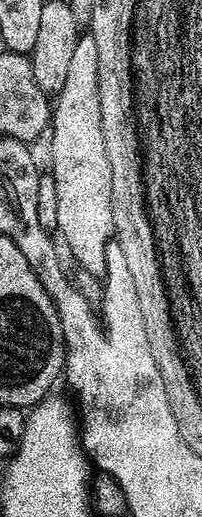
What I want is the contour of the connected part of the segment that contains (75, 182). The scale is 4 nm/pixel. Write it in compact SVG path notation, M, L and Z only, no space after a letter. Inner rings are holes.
M91 33L78 34L77 44L71 62L67 69L67 81L63 81L63 89L58 91L55 96L55 102L51 107L51 136L53 135L53 144L50 145L49 151L53 154L53 168L51 174L55 181L55 193L59 197L59 221L57 222L57 231L59 235L65 238L65 243L69 246L69 251L74 255L76 262L80 266L96 273L105 270L105 250L107 245L114 238L113 230L113 194L111 193L111 161L107 157L107 145L103 141L103 121L101 120L101 98L99 97L99 49L95 46L95 37Z

